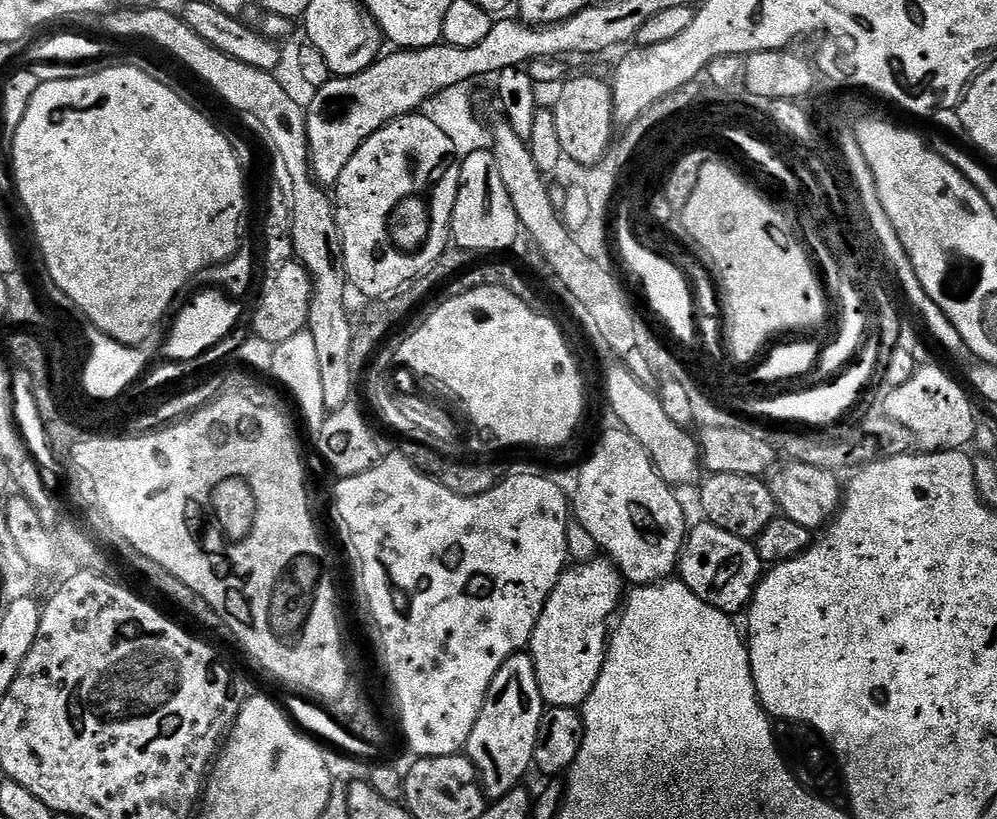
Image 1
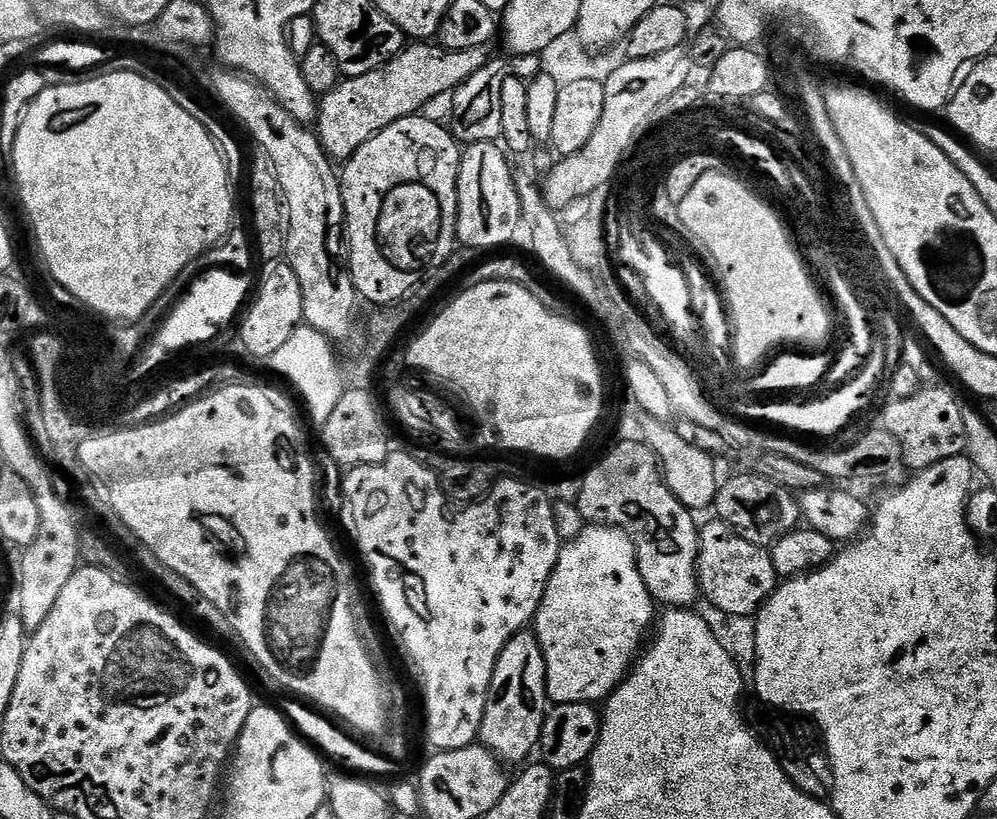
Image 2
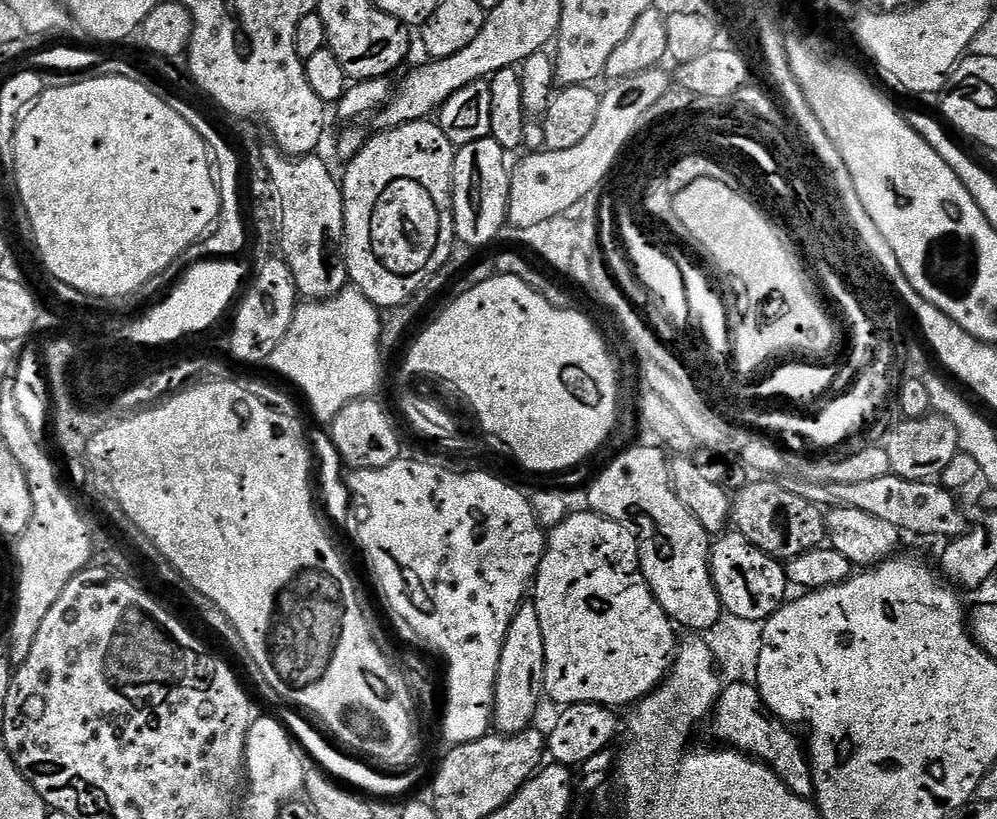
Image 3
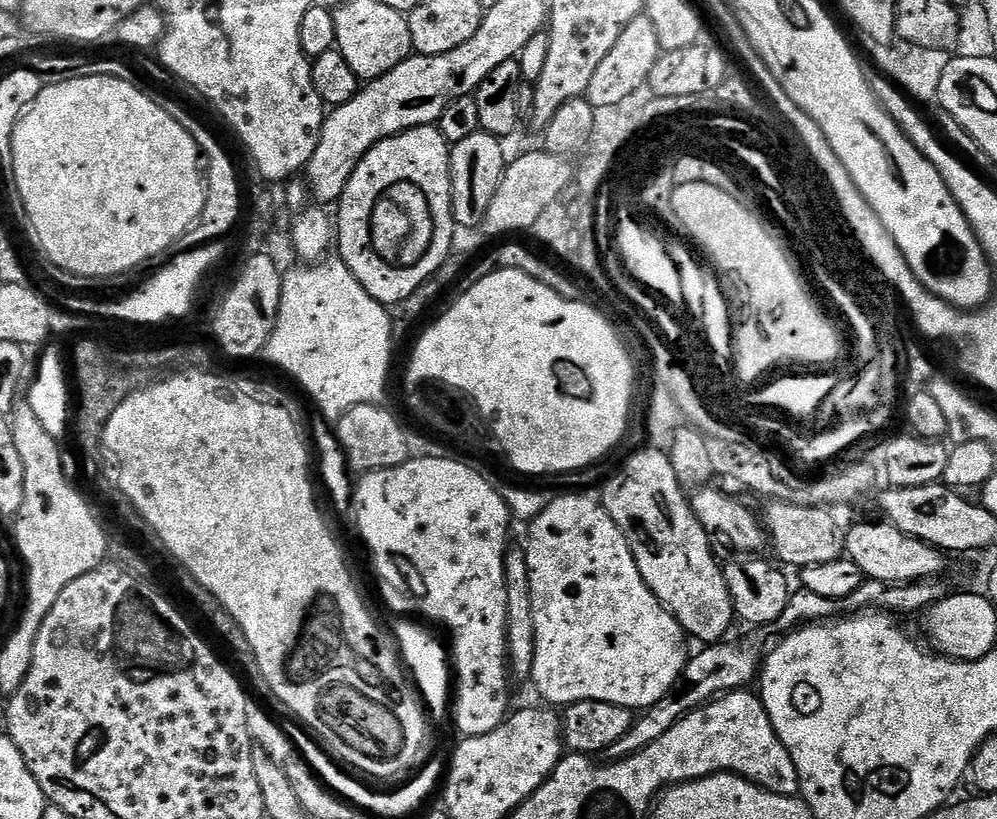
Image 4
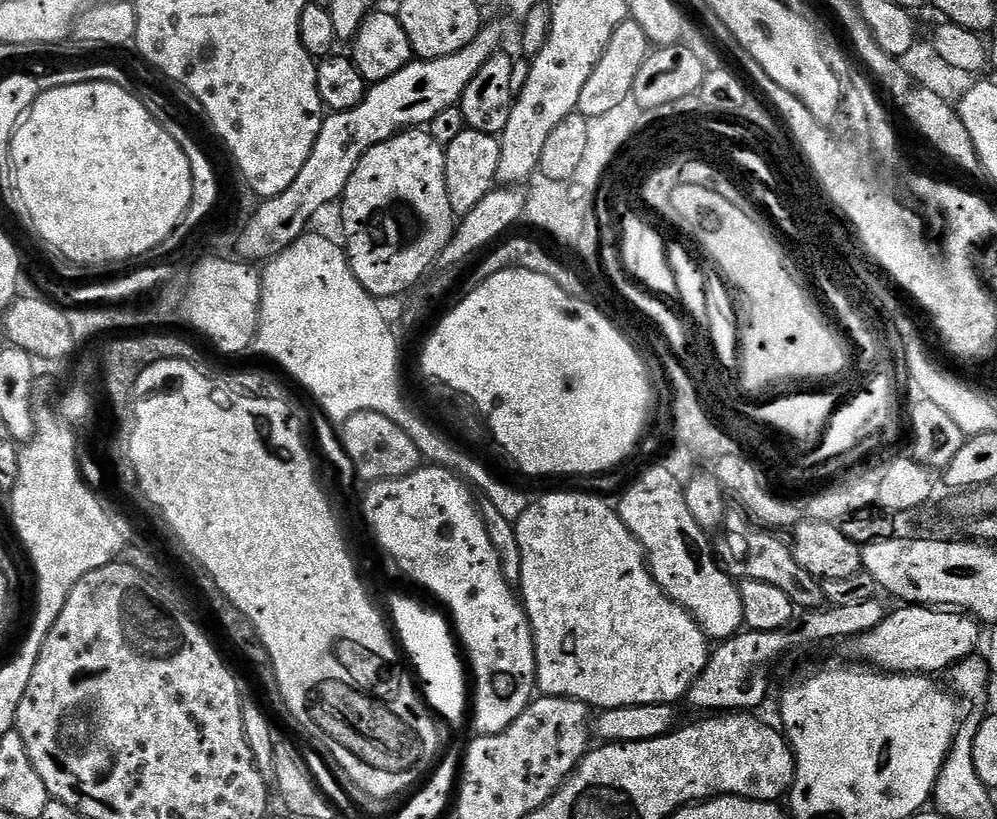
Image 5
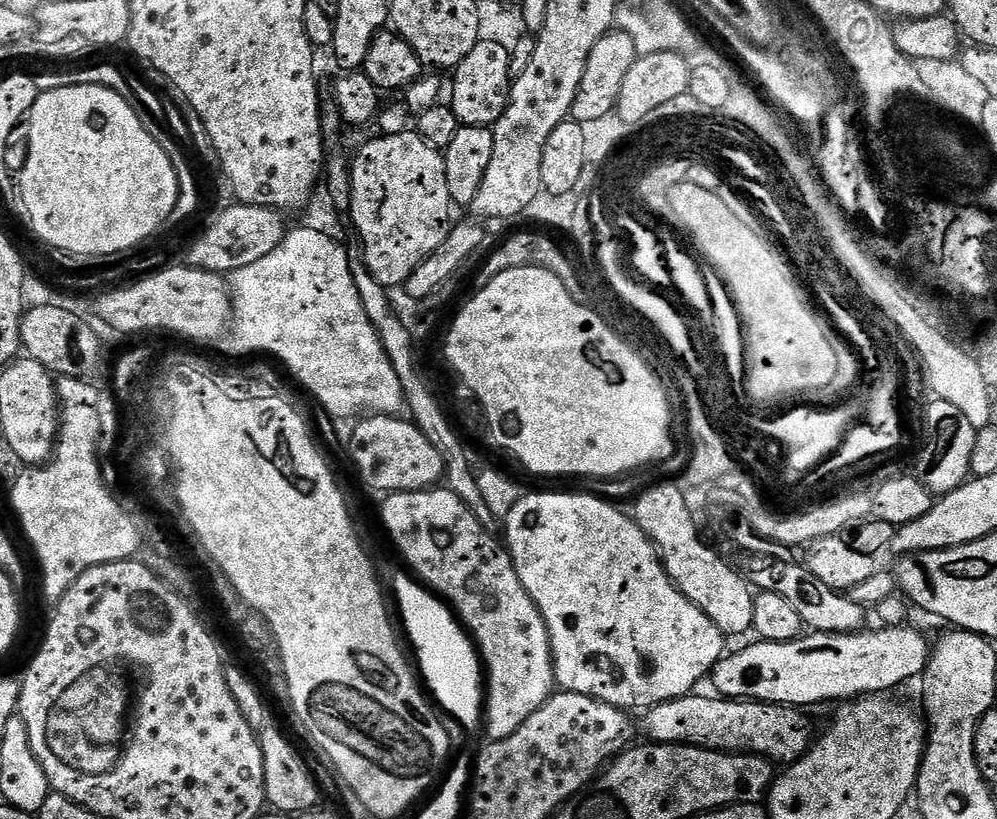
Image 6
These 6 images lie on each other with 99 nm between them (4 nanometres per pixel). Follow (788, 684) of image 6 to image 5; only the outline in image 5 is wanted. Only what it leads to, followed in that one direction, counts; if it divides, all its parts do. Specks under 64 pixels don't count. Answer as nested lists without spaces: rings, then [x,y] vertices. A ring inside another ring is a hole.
[[[922,604],[896,607],[900,608],[893,607],[874,630],[855,637],[856,656],[860,659],[857,661],[890,674],[944,674],[981,647],[981,625],[959,610],[930,608]]]

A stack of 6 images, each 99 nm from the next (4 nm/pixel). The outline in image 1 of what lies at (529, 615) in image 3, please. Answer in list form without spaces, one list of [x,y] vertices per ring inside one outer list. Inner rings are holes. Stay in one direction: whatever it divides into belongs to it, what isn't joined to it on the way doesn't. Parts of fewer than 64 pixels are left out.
[[[527,651],[516,652],[506,662],[502,670],[494,674],[486,702],[476,719],[466,755],[476,767],[480,787],[489,801],[500,800],[510,790],[521,787],[524,775],[534,768],[534,746],[538,742],[538,726],[546,710],[542,690],[538,686],[538,674],[534,662]]]

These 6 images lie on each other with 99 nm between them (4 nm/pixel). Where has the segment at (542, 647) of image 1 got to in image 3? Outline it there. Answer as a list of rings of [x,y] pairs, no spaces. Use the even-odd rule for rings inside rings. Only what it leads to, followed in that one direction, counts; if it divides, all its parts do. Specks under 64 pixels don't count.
[[[591,510],[584,512],[569,511],[567,518],[547,533],[544,546],[544,557],[536,571],[534,581],[534,592],[536,597],[534,603],[538,610],[538,618],[542,621],[542,642],[546,642],[546,662],[544,663],[544,690],[543,695],[548,696],[559,706],[570,704],[602,704],[605,708],[620,710],[623,704],[627,706],[635,705],[644,699],[645,696],[660,687],[665,676],[672,671],[672,666],[676,658],[678,647],[677,629],[672,623],[672,619],[662,610],[662,606],[654,598],[650,586],[644,577],[644,571],[640,569],[640,546],[637,537],[631,528],[614,522],[605,516]]]

